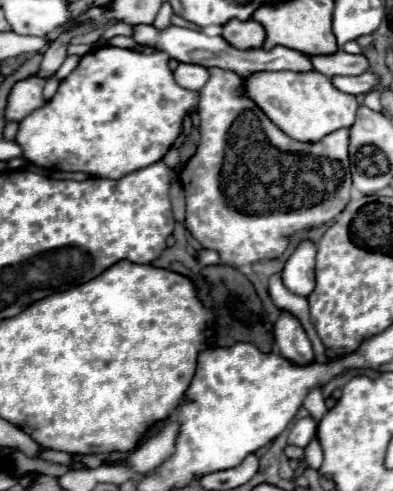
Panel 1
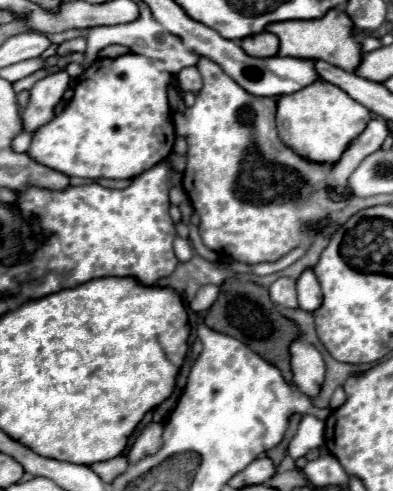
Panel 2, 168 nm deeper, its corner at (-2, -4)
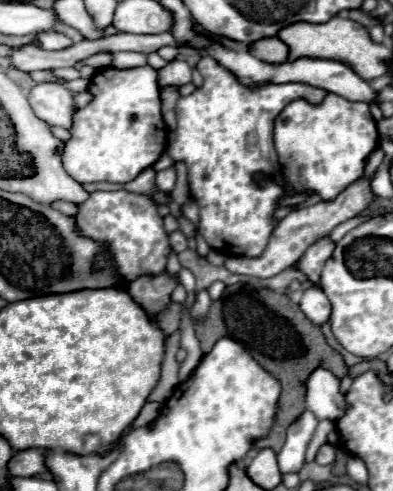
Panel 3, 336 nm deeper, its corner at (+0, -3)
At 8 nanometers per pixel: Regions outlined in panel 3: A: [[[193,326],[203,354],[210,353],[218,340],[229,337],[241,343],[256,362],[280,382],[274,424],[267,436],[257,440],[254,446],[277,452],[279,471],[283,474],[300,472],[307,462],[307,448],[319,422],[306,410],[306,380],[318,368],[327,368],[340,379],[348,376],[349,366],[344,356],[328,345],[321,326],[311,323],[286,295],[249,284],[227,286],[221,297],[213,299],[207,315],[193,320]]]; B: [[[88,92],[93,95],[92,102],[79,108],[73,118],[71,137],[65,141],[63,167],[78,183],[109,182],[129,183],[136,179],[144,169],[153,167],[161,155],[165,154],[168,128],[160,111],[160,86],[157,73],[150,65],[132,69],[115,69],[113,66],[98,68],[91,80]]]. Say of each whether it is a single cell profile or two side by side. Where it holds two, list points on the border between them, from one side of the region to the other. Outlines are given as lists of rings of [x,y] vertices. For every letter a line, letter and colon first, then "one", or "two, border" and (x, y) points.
A: two, border (305, 410), (287, 427), (278, 452)
B: one

